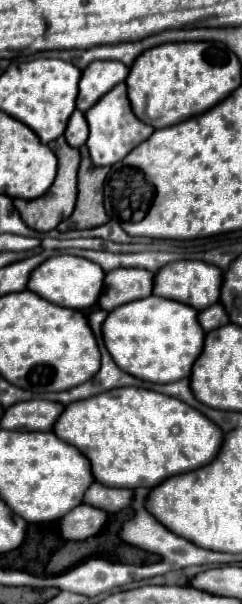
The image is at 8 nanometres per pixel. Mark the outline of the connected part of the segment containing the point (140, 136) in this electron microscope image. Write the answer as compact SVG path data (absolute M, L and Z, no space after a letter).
M118 84L116 88L112 88L112 92L108 92L108 96L102 96L98 100L98 104L94 104L88 112L86 112L86 120L90 126L90 136L88 136L88 150L90 150L90 158L96 166L112 166L118 160L122 160L128 152L132 152L132 148L136 148L140 142L144 142L154 128L140 122L132 108L130 108L130 100L126 96L126 84Z

